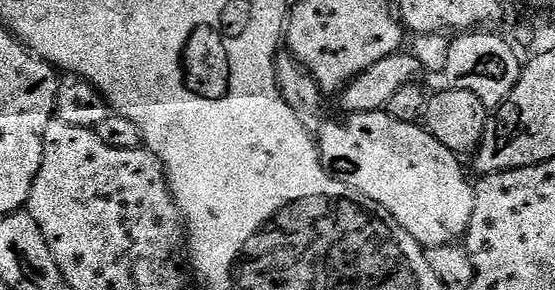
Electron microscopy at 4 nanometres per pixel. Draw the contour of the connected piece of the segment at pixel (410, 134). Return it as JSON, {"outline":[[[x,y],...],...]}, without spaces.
{"outline":[[[386,111],[353,113],[346,120],[328,120],[317,134],[319,157],[328,173],[361,195],[373,199],[373,203],[385,207],[385,211],[389,211],[389,215],[393,215],[393,219],[413,235],[420,247],[436,249],[462,242],[467,235],[469,219],[473,219],[475,187],[470,180],[467,182],[463,165],[459,162],[462,160],[457,154],[428,133],[422,124],[399,122]]]}

